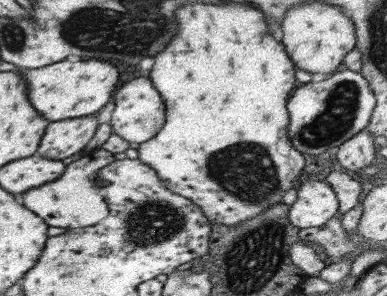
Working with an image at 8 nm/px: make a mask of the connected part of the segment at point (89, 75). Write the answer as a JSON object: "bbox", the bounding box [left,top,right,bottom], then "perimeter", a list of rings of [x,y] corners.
{"bbox":[21,61,117,121],"perimeter":[[[59,61],[41,69],[21,69],[21,73],[27,81],[29,103],[47,121],[91,116],[111,99],[117,83],[117,69],[107,61]]]}

